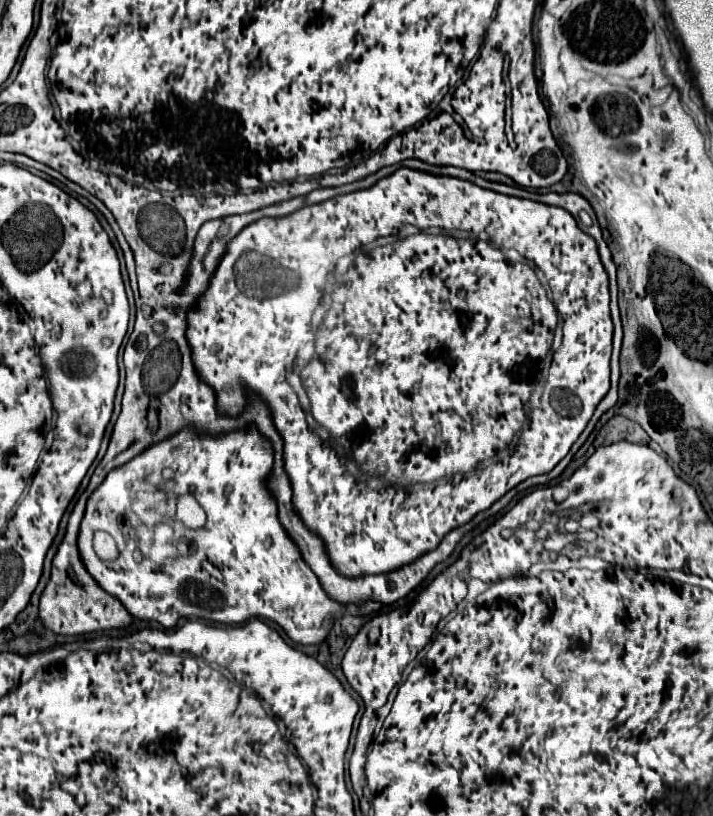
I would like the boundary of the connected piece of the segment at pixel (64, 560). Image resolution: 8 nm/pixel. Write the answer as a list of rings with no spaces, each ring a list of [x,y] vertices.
[[[74,509],[74,513],[70,515],[64,541],[58,547],[58,553],[52,561],[52,577],[40,597],[38,619],[46,631],[52,631],[56,635],[82,635],[92,631],[126,627],[132,623],[132,617],[126,613],[126,609],[122,609],[122,603],[114,601],[114,597],[110,597],[108,593],[102,593],[102,589],[94,585],[90,573],[86,573],[76,549],[80,521],[82,521],[82,509]]]

